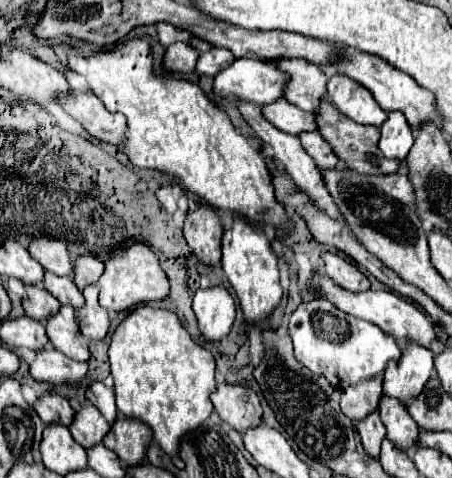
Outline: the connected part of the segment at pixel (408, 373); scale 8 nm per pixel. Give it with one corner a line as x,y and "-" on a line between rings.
406,345
402,349
400,361
392,361
386,367
384,373
384,395
402,401
402,405
408,405
422,389
426,387
426,381
430,381
434,369
434,355
432,351
420,347
420,345

